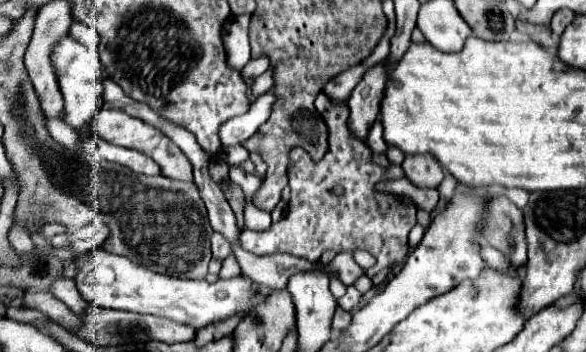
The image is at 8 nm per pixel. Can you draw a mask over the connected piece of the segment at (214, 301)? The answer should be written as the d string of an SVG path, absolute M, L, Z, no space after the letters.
M95 248L93 252L81 258L75 284L83 300L93 306L165 316L181 324L191 324L197 330L211 322L225 320L233 314L243 314L243 312L249 314L249 310L255 306L253 296L249 292L251 288L249 278L243 274L233 276L229 280L217 280L213 284L205 280L169 278L169 276L163 276L163 274L157 274L153 270L133 264L125 256L105 252L103 248Z

